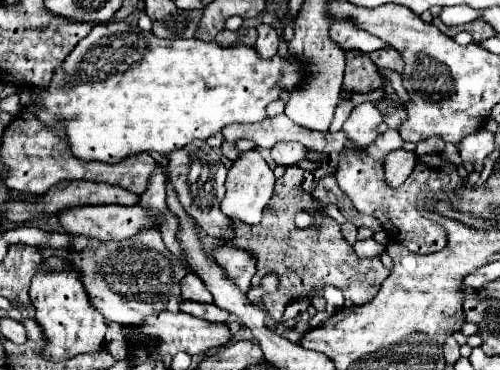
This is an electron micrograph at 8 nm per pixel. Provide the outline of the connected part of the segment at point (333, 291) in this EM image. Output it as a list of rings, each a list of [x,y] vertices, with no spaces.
[[[326,287],[326,291],[324,291],[324,299],[326,299],[326,311],[332,315],[332,313],[336,313],[338,309],[342,309],[342,305],[344,305],[344,295],[342,295],[342,291],[338,291],[336,287]]]

